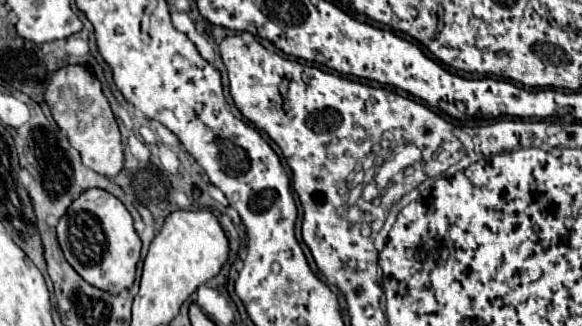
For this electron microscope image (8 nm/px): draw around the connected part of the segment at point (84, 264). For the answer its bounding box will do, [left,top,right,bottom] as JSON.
[57,188,141,294]

